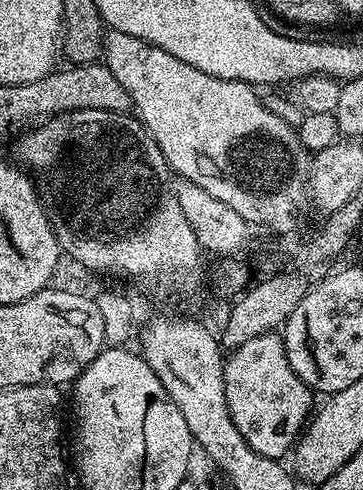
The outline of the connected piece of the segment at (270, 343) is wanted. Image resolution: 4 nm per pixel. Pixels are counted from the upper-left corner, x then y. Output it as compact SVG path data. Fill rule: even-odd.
M277 332L258 333L236 346L224 361L224 395L232 423L248 447L260 455L285 458L311 416L312 390L292 371L284 343Z

